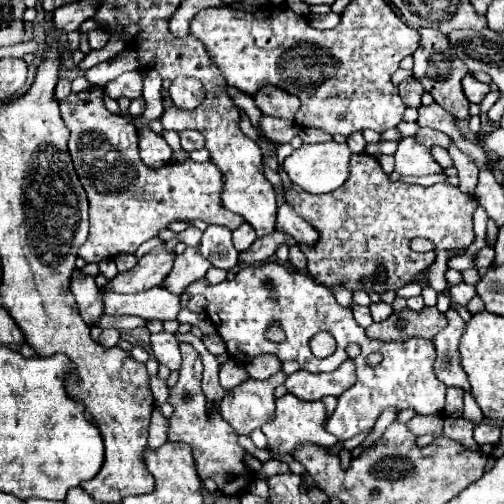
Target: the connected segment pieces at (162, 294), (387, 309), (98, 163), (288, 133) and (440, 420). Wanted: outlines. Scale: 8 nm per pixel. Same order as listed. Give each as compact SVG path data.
M150 288L150 292L140 292L140 294L114 294L114 292L106 292L104 294L104 314L110 316L140 316L140 318L156 318L156 320L174 320L176 314L180 312L180 298L172 296L170 292L166 292L164 288Z
M386 302L372 304L370 310L372 310L372 318L374 318L374 322L382 322L382 320L386 320L386 318L392 314L392 306L386 304Z
M102 88L94 92L72 92L64 100L60 100L62 120L70 130L70 156L74 160L76 174L88 194L90 202L90 236L80 246L78 256L86 262L100 262L104 258L114 258L120 252L136 252L138 246L150 238L154 238L162 228L168 228L170 222L198 218L206 224L220 224L230 230L240 226L244 220L234 212L228 212L222 206L220 192L224 188L224 174L218 170L214 162L168 162L164 166L150 168L142 162L138 150L138 130L124 118L108 112L102 102Z
M262 116L260 128L266 134L266 138L276 144L286 144L292 140L292 136L298 134L298 124L294 120L284 120L274 116Z
M416 414L410 422L408 422L408 428L414 432L414 434L434 434L434 436L440 436L442 434L442 424L444 424L444 416L442 414L428 414L428 416L420 416Z

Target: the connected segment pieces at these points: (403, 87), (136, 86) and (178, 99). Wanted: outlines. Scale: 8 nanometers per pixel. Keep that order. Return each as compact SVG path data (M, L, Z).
M414 76L406 78L406 80L398 86L398 90L400 90L400 98L404 100L404 104L406 104L406 106L420 108L420 100L422 100L424 88L420 86L420 82L418 82Z
M128 72L124 76L118 76L116 80L112 80L106 86L106 92L110 98L120 98L126 96L130 100L134 100L136 96L142 94L142 74L140 72Z
M180 76L170 84L168 94L170 94L172 102L176 104L176 108L180 108L180 110L196 110L204 100L204 86L196 78Z

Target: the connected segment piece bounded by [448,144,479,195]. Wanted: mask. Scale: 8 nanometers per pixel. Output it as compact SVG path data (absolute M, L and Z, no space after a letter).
M452 144L448 152L450 152L450 156L452 156L452 160L454 160L454 166L456 166L456 170L458 170L460 190L466 194L474 195L474 190L478 183L478 166L470 156L462 154L462 152L456 148L456 144Z

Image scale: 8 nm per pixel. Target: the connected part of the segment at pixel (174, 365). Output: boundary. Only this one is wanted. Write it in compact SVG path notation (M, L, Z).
M158 332L158 334L150 334L150 346L152 346L152 354L154 358L168 366L170 370L178 370L180 368L180 348L178 348L178 340L174 334L168 332Z

